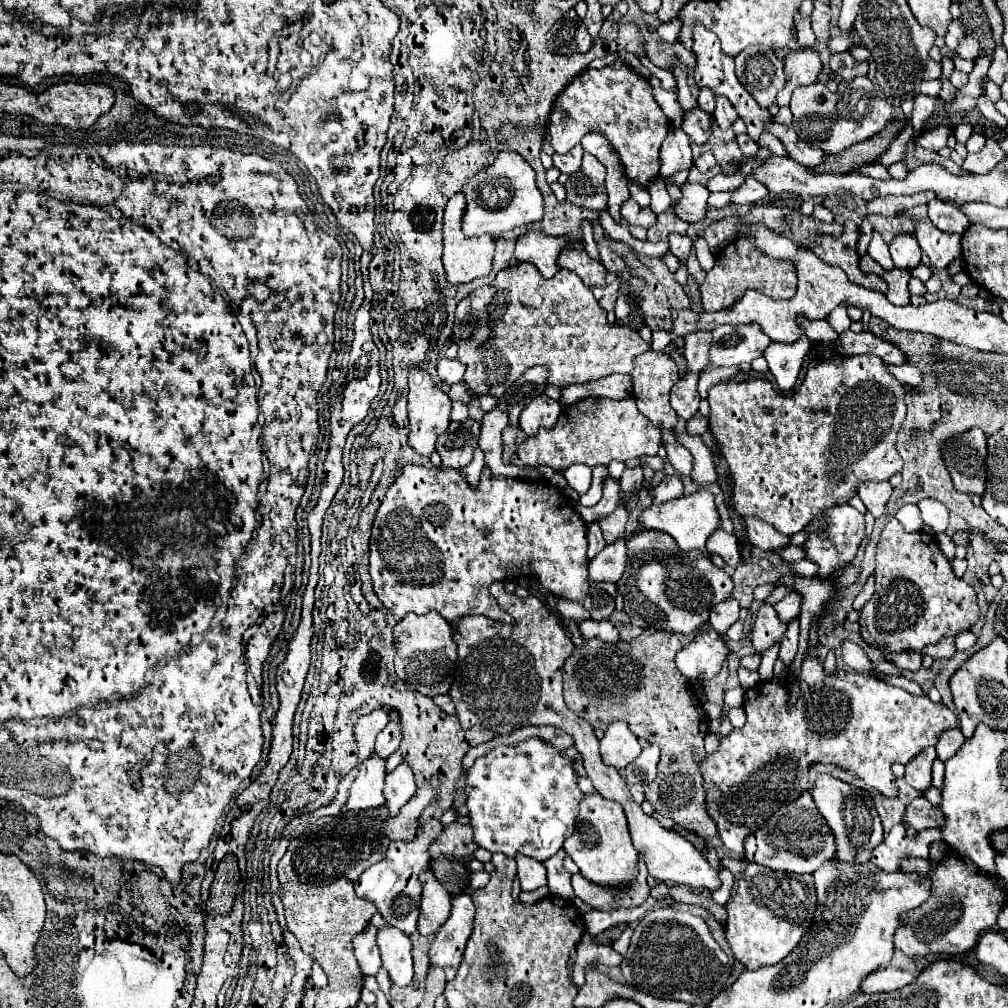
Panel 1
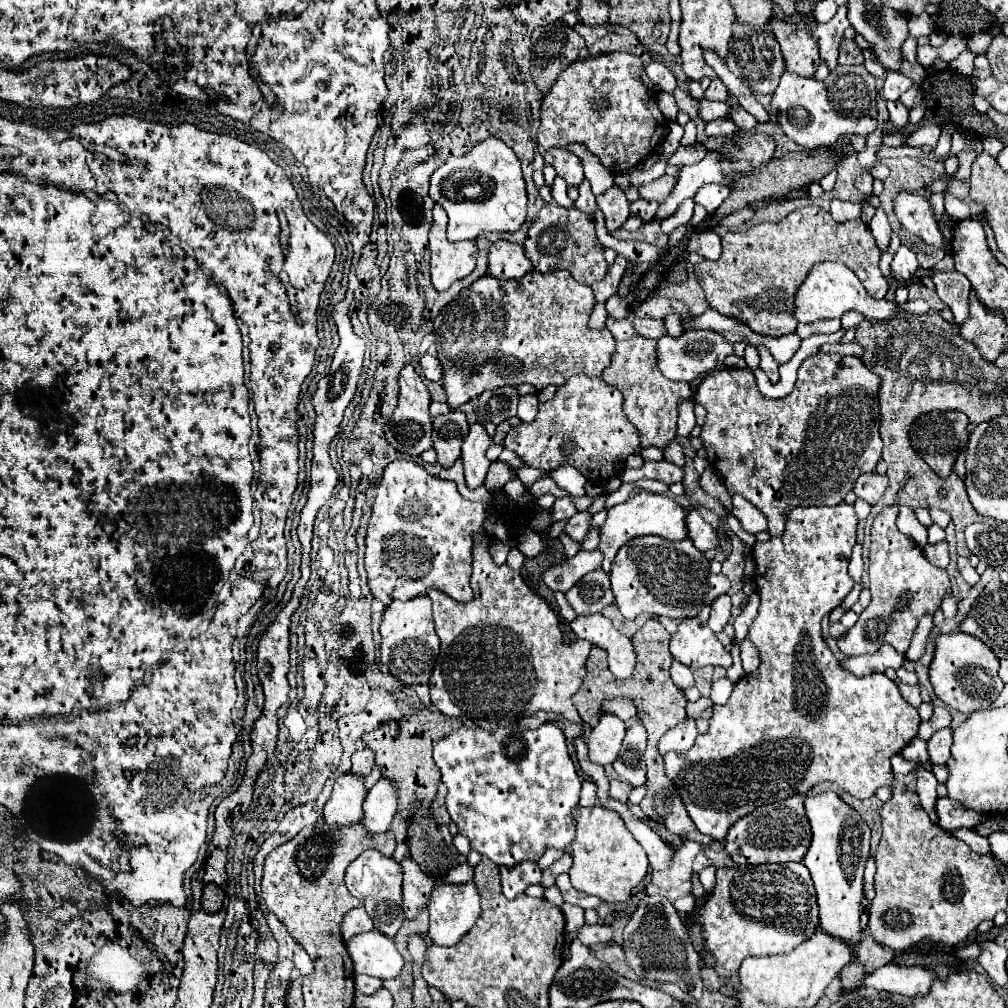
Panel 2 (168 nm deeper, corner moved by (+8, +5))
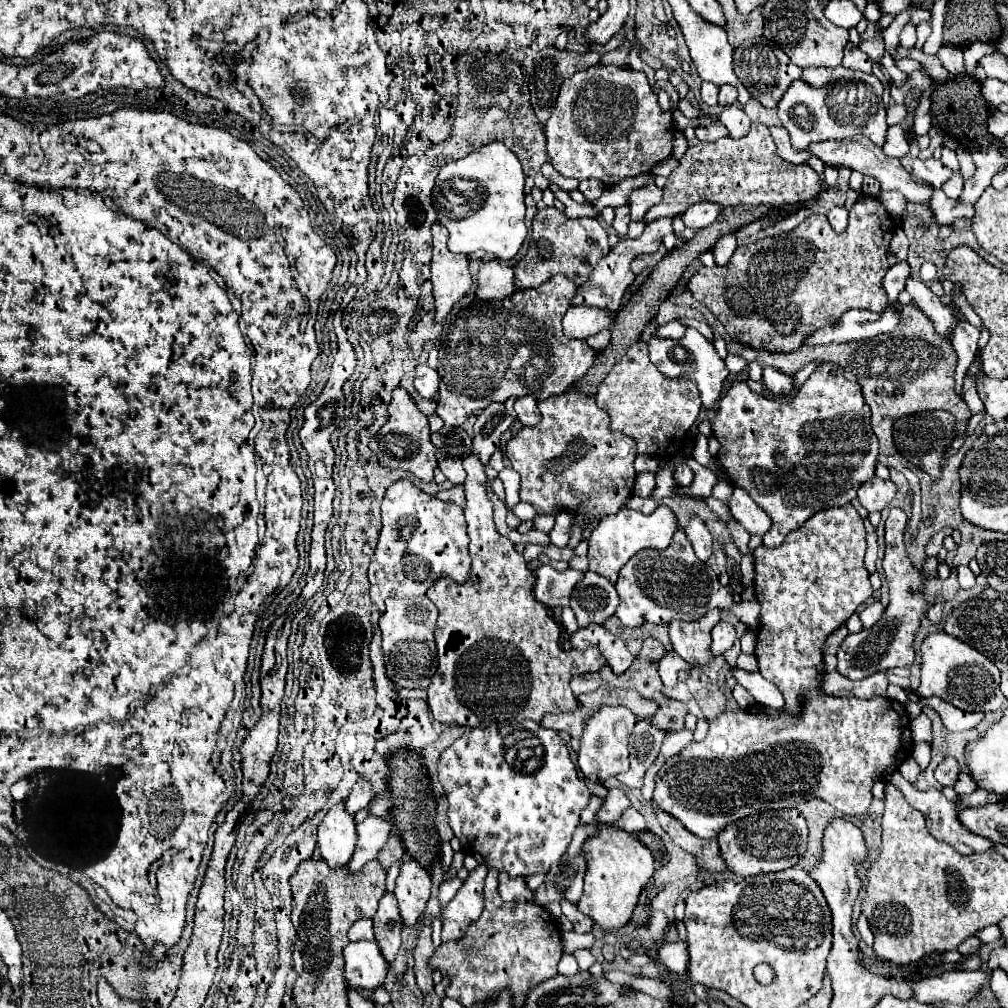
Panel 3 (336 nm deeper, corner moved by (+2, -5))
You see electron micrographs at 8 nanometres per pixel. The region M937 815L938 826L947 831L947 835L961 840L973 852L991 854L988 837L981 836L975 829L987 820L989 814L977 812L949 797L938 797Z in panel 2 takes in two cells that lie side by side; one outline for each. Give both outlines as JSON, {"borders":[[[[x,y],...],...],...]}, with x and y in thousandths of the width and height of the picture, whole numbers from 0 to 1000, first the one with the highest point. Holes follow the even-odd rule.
{"borders":[[[[931,791],[930,809],[931,819],[936,824],[967,822],[982,810],[960,802],[952,796],[943,794],[941,791]]],[[[951,822],[939,824],[939,828],[960,838],[965,845],[983,847],[980,830],[973,829],[968,822]]]]}

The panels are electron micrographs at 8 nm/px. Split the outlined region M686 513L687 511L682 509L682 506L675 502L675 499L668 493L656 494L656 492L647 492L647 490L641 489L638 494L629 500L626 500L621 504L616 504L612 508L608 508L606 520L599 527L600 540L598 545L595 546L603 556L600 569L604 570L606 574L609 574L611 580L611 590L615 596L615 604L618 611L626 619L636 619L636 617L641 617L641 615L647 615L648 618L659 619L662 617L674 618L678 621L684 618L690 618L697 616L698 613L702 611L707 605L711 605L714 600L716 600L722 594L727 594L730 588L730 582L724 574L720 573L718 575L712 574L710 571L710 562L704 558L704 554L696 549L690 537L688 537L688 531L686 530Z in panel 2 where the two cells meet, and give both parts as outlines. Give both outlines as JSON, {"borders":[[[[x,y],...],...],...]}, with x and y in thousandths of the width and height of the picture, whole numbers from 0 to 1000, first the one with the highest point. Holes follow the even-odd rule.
{"borders":[[[[638,485],[628,494],[621,496],[619,500],[611,500],[603,504],[601,516],[594,523],[595,536],[590,542],[598,552],[595,564],[604,569],[613,546],[616,546],[618,540],[624,539],[627,535],[633,535],[634,532],[649,531],[660,536],[679,536],[683,533],[681,509],[682,507],[677,505],[677,502],[663,489],[651,490]]],[[[649,531],[627,535],[613,546],[604,572],[611,602],[621,614],[642,610],[643,613],[663,611],[675,616],[688,612],[713,591],[721,589],[725,581],[718,569],[706,569],[703,556],[690,545],[685,533],[675,537]]]]}

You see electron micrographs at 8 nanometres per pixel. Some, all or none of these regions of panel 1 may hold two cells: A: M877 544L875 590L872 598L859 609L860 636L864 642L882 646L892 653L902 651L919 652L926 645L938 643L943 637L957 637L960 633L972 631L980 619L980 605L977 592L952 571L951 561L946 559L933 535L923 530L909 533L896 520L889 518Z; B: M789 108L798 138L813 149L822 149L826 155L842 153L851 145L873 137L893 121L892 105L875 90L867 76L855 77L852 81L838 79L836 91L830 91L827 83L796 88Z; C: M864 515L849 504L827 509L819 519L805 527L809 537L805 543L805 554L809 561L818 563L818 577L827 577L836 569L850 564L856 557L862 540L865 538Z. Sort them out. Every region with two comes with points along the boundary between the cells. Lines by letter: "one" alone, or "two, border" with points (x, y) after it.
A: one
B: one
C: one

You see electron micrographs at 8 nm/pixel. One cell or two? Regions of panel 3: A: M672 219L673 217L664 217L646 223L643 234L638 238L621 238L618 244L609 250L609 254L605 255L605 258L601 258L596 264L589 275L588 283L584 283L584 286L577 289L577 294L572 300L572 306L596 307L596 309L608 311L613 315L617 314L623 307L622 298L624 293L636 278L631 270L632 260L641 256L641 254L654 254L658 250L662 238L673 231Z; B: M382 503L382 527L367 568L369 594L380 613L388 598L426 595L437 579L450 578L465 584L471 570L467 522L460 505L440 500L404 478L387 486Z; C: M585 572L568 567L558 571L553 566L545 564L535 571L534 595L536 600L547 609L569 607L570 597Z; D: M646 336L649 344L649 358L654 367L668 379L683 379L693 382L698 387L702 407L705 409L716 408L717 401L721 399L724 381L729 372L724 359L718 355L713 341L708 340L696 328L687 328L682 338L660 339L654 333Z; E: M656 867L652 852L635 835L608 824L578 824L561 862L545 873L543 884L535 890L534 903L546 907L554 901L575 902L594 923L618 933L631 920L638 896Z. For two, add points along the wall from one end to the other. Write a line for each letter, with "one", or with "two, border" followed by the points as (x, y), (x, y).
A: one
B: one
C: one
D: one
E: two, border (597, 823), (595, 832), (581, 848), (585, 871), (582, 876), (582, 892), (577, 903)

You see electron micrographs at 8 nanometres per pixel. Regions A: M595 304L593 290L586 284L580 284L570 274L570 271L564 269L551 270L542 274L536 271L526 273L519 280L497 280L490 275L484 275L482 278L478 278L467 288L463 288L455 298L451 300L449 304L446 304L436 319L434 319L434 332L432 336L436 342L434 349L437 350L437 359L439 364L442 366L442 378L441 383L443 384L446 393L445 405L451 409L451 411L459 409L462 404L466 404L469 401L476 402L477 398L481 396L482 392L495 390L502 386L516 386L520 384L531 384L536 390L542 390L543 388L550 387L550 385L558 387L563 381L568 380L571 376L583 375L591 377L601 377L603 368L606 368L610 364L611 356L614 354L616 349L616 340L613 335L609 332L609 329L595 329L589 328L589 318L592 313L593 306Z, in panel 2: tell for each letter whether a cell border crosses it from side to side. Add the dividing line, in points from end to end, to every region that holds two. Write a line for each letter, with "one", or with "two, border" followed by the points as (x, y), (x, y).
A: one

